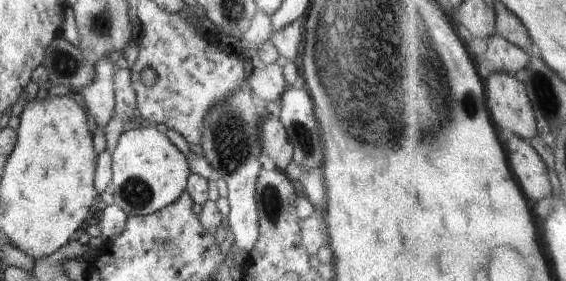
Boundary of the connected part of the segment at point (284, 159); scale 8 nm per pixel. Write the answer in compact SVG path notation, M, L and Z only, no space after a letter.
M264 119L260 124L260 142L262 150L275 162L277 169L285 173L292 162L294 147L287 137L286 129L280 119Z

